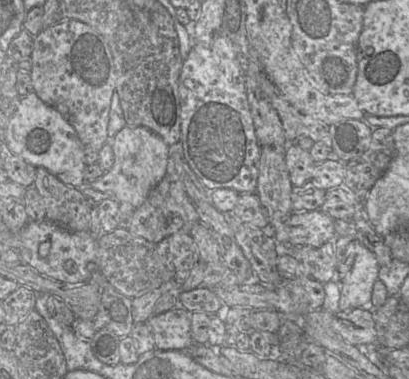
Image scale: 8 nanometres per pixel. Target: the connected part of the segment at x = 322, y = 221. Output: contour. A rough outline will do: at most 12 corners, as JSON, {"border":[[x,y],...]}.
{"border":[[320,210],[293,212],[288,243],[321,247],[337,237],[335,219]]}

